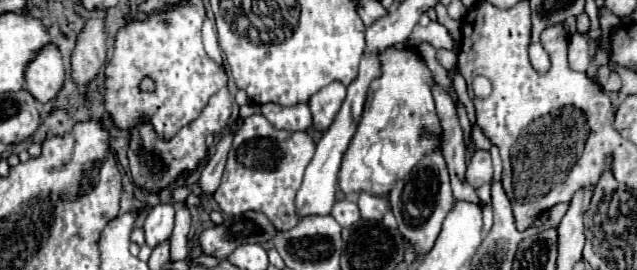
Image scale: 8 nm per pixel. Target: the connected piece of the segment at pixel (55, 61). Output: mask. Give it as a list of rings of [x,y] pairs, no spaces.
[[[49,44],[49,48],[43,48],[37,54],[37,60],[29,64],[25,78],[25,90],[31,92],[37,102],[51,102],[57,98],[65,82],[65,64],[55,44]]]

